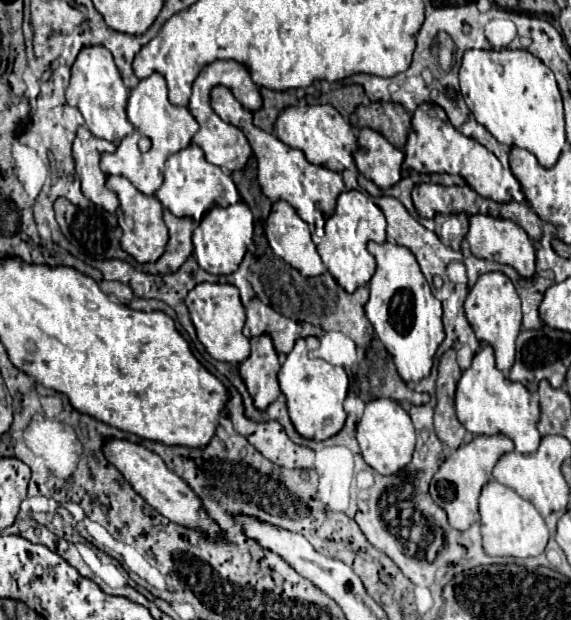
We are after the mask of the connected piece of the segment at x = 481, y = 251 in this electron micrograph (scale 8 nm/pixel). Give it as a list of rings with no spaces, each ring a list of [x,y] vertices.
[[[474,214],[474,216],[470,216],[470,230],[466,234],[466,240],[476,258],[508,264],[508,266],[516,268],[518,274],[524,278],[530,278],[534,274],[536,250],[532,246],[532,240],[528,238],[528,234],[516,222],[504,220],[504,218],[492,218],[486,214]]]

